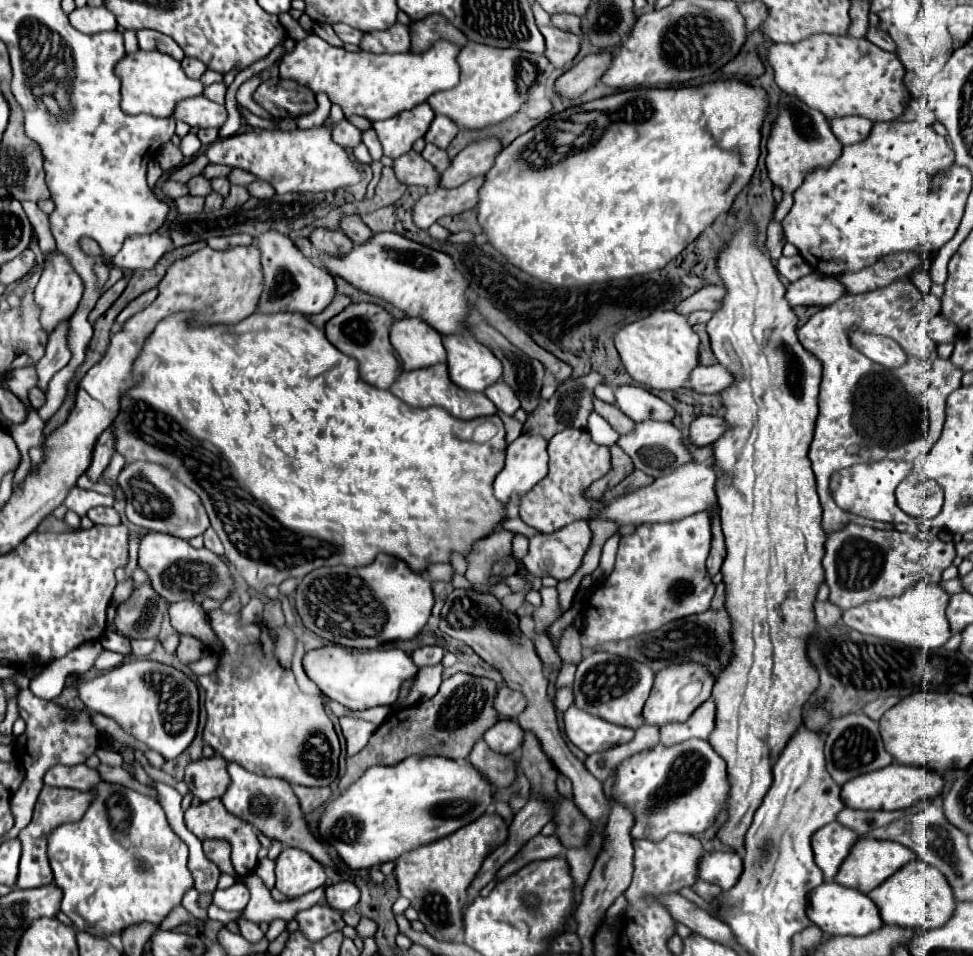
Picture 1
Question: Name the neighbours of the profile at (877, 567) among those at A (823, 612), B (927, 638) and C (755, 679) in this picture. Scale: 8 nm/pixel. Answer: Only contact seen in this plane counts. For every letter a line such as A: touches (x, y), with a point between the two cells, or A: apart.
A: touches (836, 605)
B: touches (892, 596)
C: touches (823, 557)

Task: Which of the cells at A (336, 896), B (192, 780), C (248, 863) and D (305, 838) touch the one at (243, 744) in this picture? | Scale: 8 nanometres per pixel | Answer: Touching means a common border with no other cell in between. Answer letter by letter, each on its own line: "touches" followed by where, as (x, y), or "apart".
A: apart
B: touches (223, 757)
C: apart
D: touches (259, 773)

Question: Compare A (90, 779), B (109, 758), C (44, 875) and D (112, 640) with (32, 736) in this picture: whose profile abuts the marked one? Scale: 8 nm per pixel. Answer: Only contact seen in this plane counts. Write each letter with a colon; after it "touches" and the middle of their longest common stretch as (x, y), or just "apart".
A: touches (67, 765)
B: touches (97, 755)
C: touches (32, 811)
D: apart

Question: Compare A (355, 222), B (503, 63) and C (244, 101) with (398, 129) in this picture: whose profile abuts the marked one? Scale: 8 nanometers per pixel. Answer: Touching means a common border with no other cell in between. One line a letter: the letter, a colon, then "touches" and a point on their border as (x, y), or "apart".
A: apart
B: touches (431, 107)
C: apart

